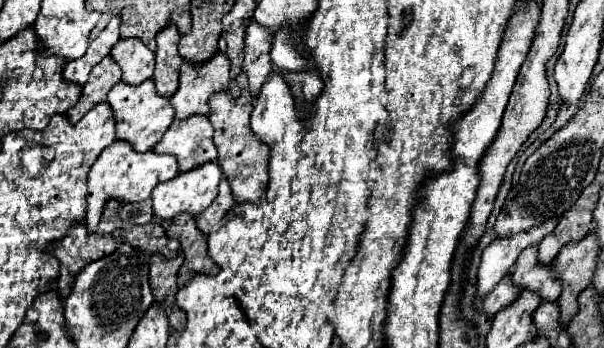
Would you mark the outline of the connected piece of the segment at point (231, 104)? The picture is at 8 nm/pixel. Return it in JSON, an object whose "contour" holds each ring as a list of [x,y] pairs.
{"contour":[[[243,73],[237,77],[237,83],[243,87],[239,99],[233,99],[229,93],[219,93],[209,99],[209,105],[211,105],[209,121],[215,129],[213,141],[215,141],[215,147],[219,149],[219,167],[231,185],[233,199],[237,203],[257,205],[265,199],[265,191],[267,191],[267,183],[269,183],[269,175],[267,175],[269,149],[251,131],[249,115],[253,111],[253,97],[249,93],[247,79]]]}

